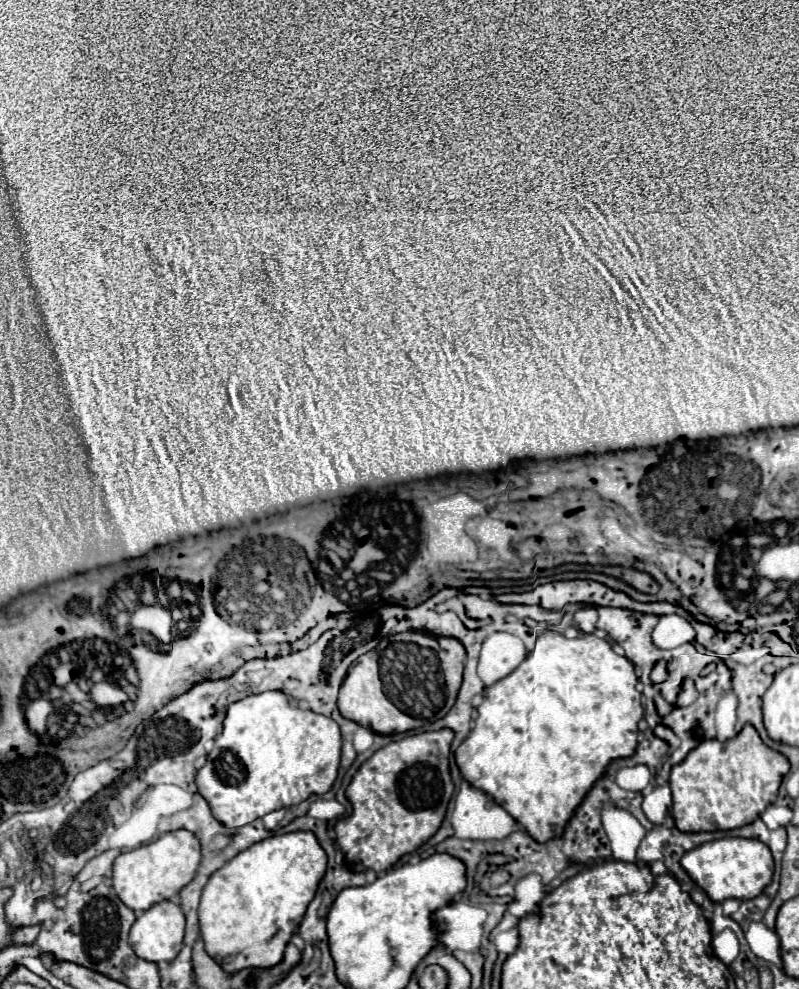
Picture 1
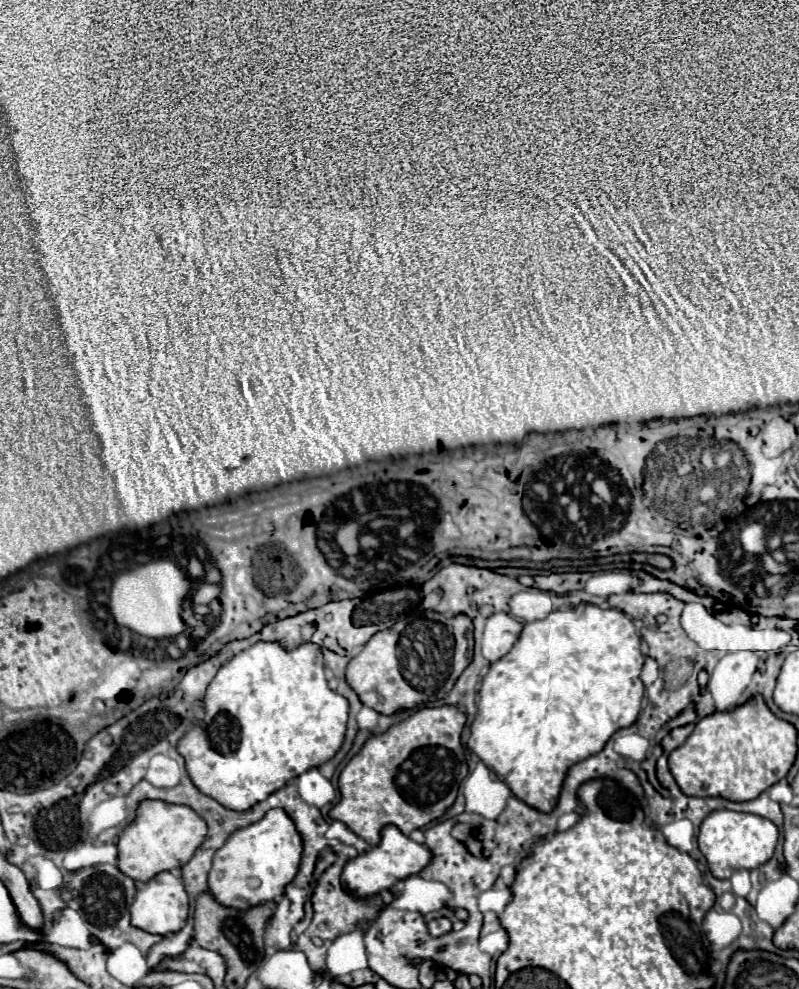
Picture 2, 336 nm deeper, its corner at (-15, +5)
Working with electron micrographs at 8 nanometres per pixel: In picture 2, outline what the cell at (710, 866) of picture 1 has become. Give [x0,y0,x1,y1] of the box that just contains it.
[698,811,778,879]

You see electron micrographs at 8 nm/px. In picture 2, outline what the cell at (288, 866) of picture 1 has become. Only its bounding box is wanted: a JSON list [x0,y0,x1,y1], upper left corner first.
[208,809,304,911]

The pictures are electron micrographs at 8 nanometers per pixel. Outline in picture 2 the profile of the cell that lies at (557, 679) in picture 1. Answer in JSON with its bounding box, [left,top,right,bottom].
[468,605,644,813]

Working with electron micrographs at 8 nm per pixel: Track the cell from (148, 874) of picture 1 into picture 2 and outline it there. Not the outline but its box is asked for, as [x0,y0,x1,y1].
[118,801,208,883]

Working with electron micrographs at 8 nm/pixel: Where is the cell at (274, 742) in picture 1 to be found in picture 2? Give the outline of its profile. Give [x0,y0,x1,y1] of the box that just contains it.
[178,643,348,811]

